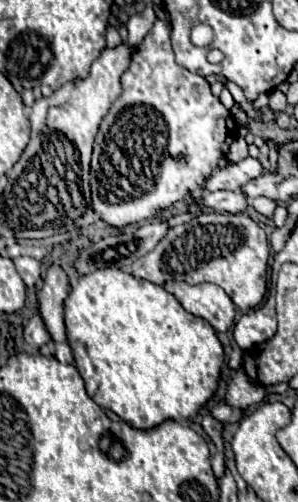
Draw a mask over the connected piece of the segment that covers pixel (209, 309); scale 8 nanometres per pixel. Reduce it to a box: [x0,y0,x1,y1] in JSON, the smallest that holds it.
[165,282,235,332]

